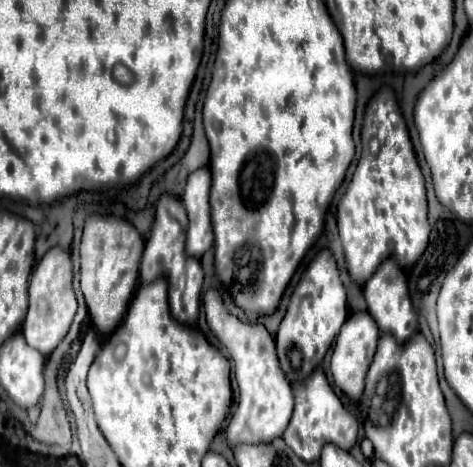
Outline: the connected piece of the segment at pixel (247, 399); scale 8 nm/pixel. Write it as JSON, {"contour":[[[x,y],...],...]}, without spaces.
{"contour":[[[209,289],[205,293],[203,307],[213,335],[227,347],[235,363],[235,379],[239,383],[239,409],[225,431],[227,443],[229,447],[241,443],[271,443],[275,437],[283,435],[293,413],[293,393],[289,381],[285,381],[285,373],[281,373],[281,367],[277,365],[275,339],[263,325],[241,323],[235,315],[231,315],[217,289]]]}

